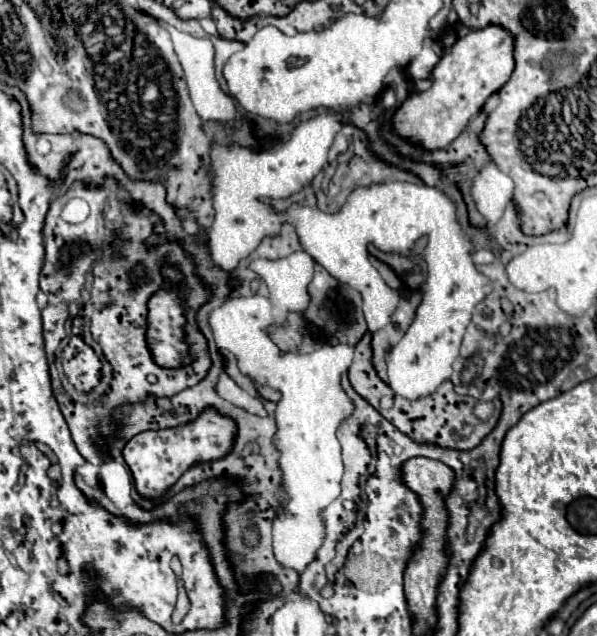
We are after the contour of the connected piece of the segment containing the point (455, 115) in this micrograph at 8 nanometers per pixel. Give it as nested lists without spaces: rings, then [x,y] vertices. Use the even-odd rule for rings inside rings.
[[[489,24],[459,38],[451,52],[443,54],[443,58],[435,66],[431,74],[433,86],[427,92],[411,94],[395,112],[395,130],[413,142],[419,142],[427,150],[445,148],[447,144],[451,144],[471,122],[471,118],[481,112],[487,98],[511,78],[515,68],[513,50],[513,34],[499,24]]]

